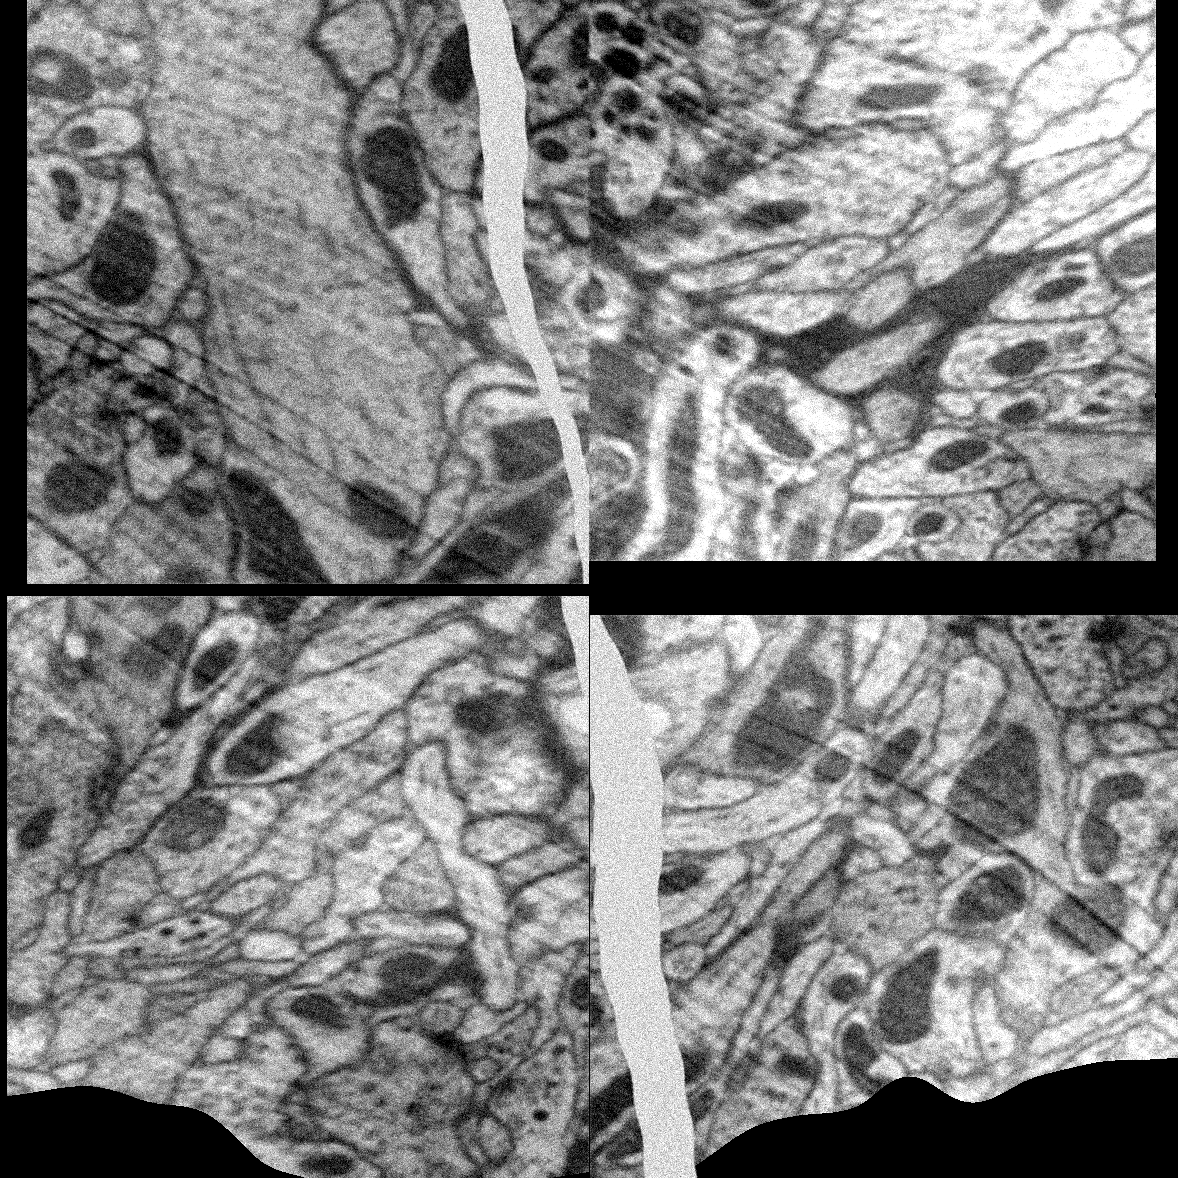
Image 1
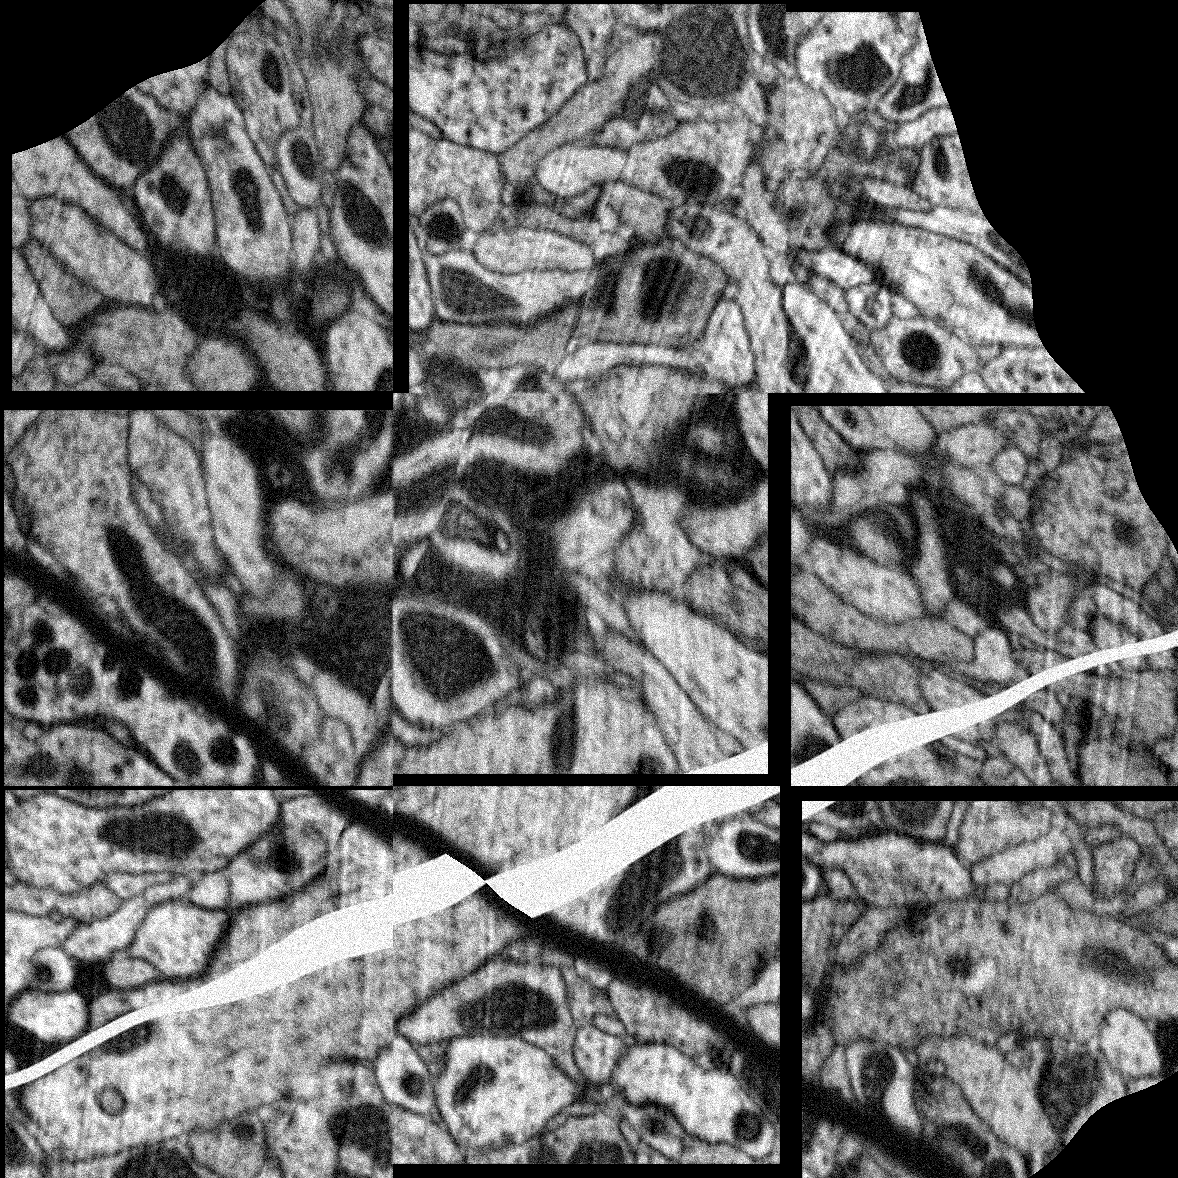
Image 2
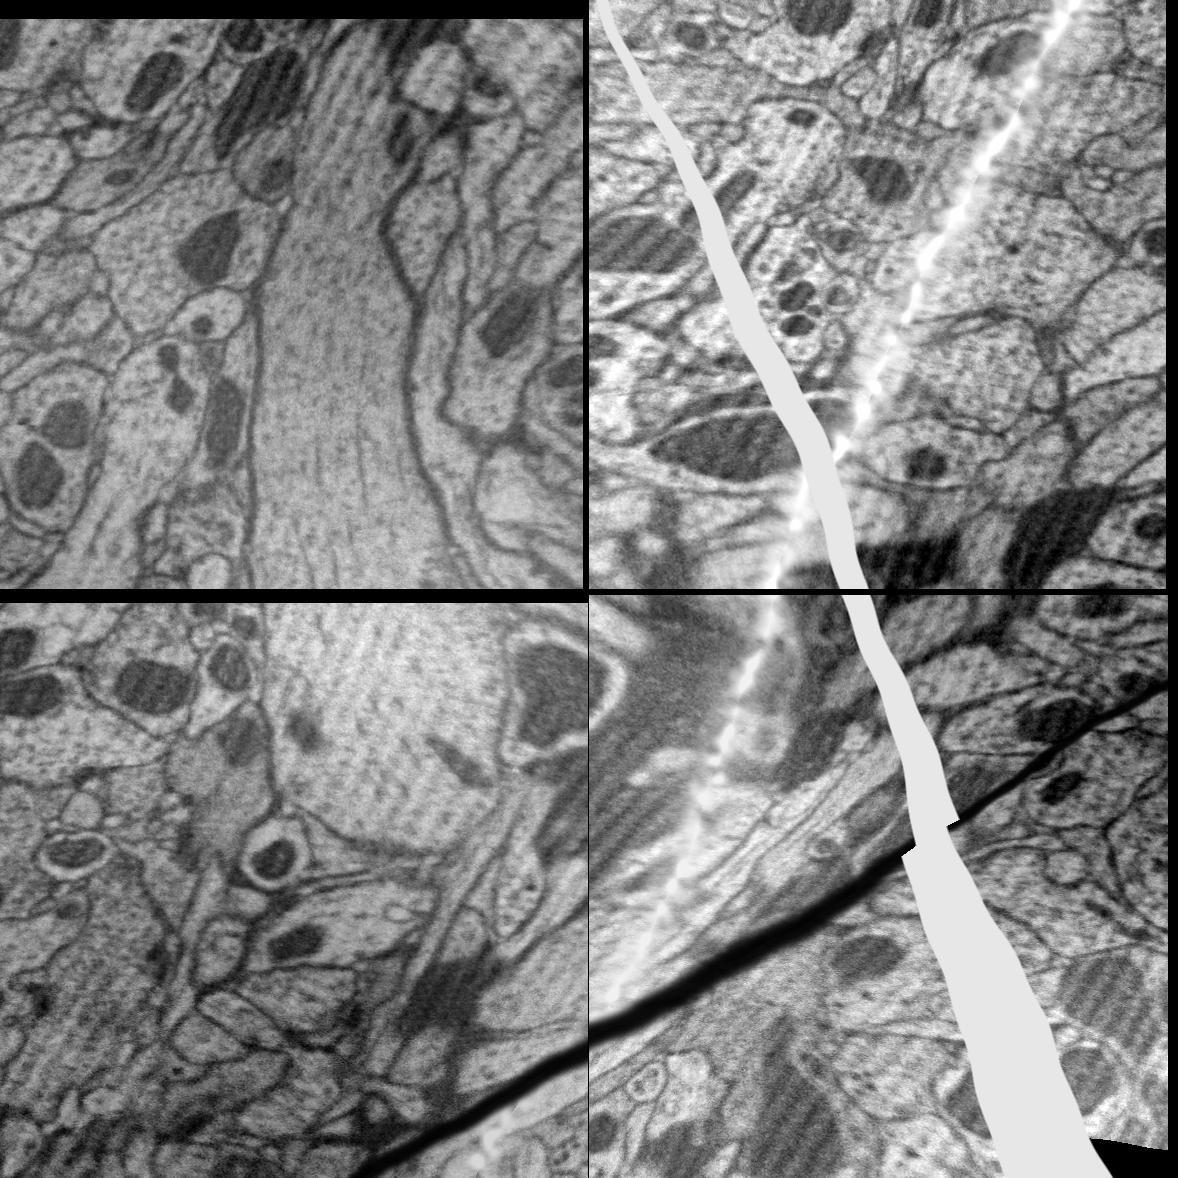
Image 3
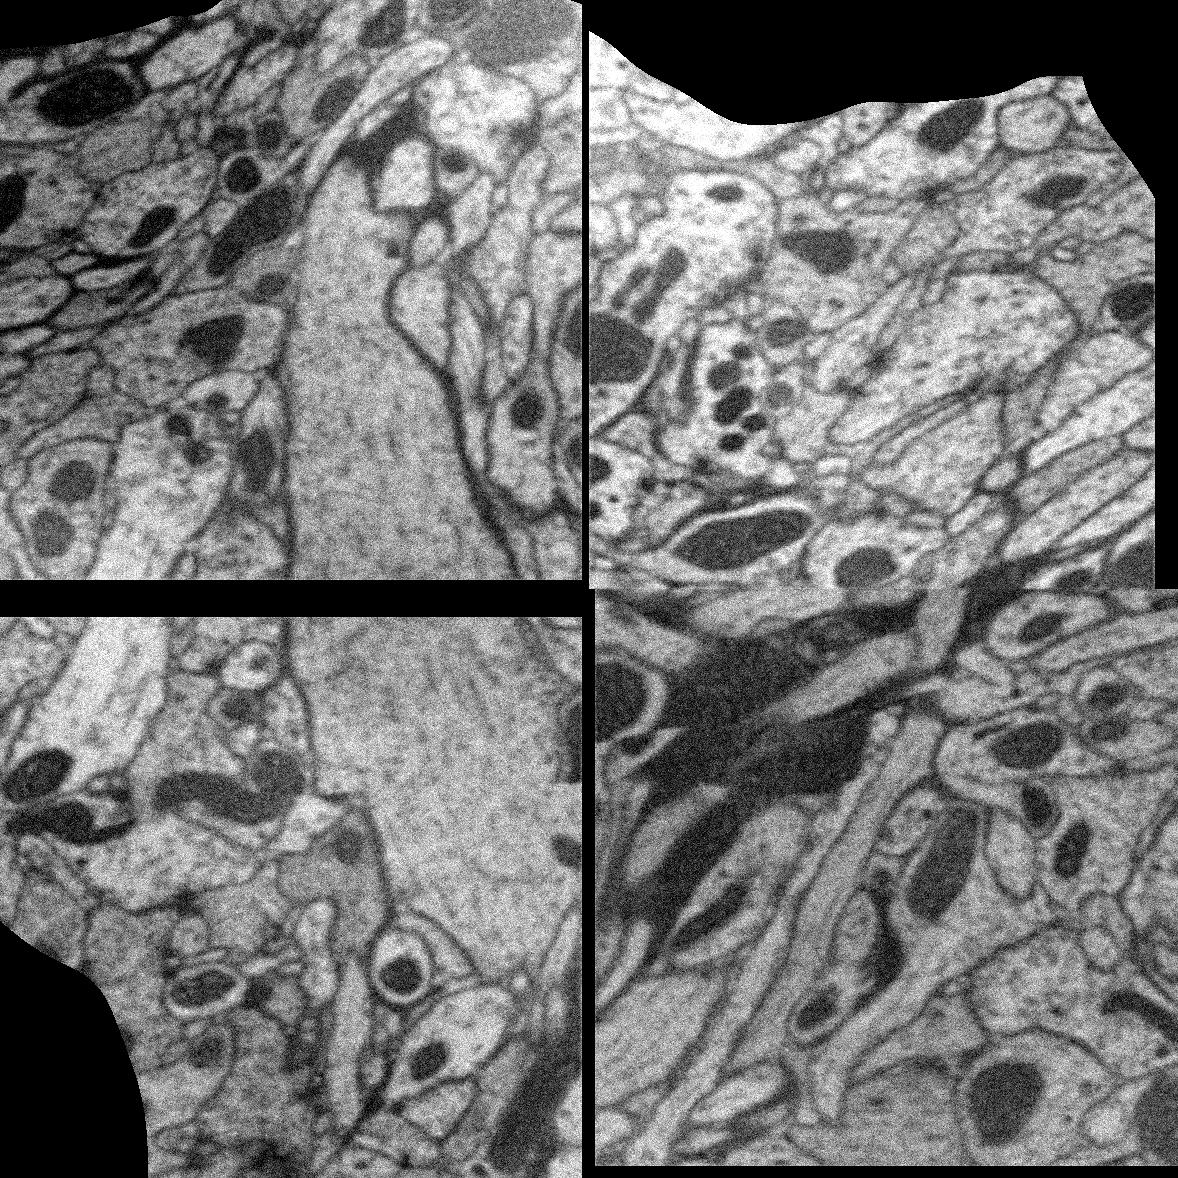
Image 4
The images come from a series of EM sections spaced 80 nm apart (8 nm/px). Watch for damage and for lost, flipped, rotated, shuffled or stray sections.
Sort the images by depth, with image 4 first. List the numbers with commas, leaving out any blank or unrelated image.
4, 3, 2, 1

